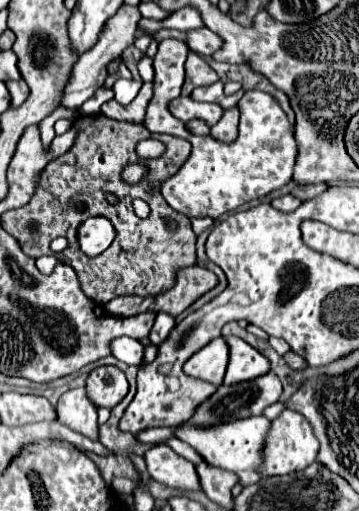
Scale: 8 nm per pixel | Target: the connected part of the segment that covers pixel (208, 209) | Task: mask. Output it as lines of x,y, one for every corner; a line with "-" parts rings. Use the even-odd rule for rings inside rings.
163,40
159,44
157,56
153,60
155,68
155,80
153,90
155,98
147,106
147,114
143,120
143,126
149,132
161,132
161,134
173,134
179,138
185,138
191,142
193,150
187,162
179,168
177,174
161,182
161,194
165,202
185,214
187,218
219,218
223,212
235,210
241,204
257,198
265,198
273,190
279,190
285,186
285,180
291,180
293,166
297,160
297,142
293,124
289,124
287,114
279,106
279,102
259,90
245,92
239,100
241,120
239,120
239,136
233,142
219,142
213,136
193,136
181,120
177,120
169,110
167,102
175,96
179,96
179,90
185,80
185,60
187,60
187,44
177,40
-
159,86
165,86
161,92

